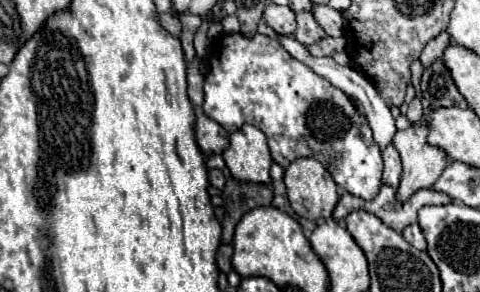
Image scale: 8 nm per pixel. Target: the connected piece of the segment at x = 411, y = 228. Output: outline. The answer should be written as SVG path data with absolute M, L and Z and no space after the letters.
M417 223L407 225L407 227L403 229L403 237L405 237L413 247L417 247L417 249L421 249L421 251L425 251L425 249L427 249L425 237L423 237L423 233L421 233L421 229L419 229L419 225L417 225Z

